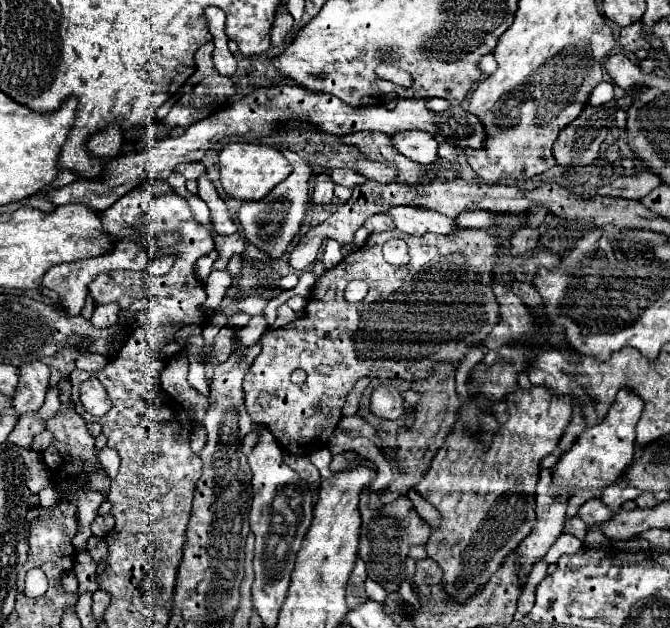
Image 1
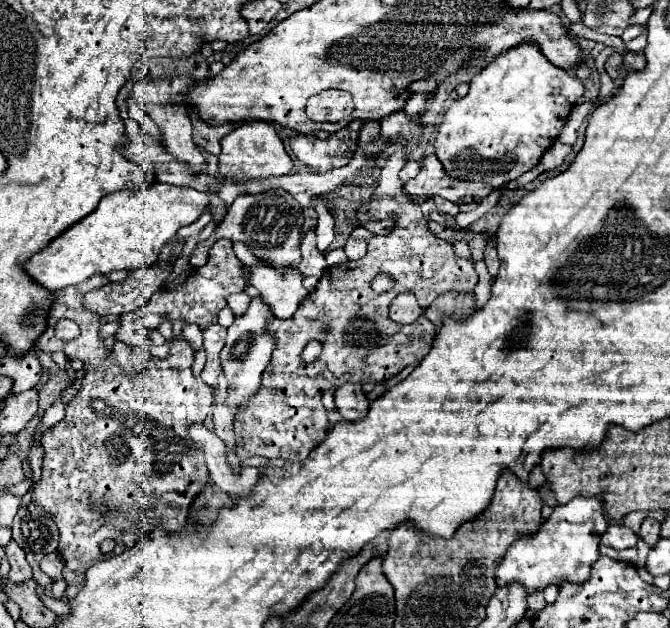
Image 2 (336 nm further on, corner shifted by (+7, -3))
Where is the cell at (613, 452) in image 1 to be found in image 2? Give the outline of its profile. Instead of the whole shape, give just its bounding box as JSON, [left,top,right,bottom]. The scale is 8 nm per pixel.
[496,497,608,593]

